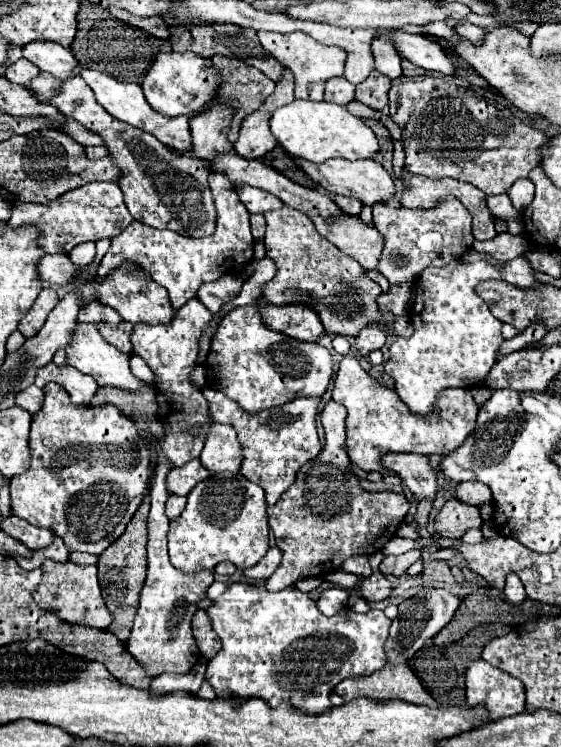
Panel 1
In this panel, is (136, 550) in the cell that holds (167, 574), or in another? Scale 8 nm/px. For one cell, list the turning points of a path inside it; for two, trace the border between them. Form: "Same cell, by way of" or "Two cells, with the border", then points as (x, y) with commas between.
Two cells, with the border (127, 643), (129, 629), (132, 629), (134, 623), (137, 607), (139, 606), (140, 592), (143, 591), (147, 571), (147, 521), (151, 508), (149, 489)

